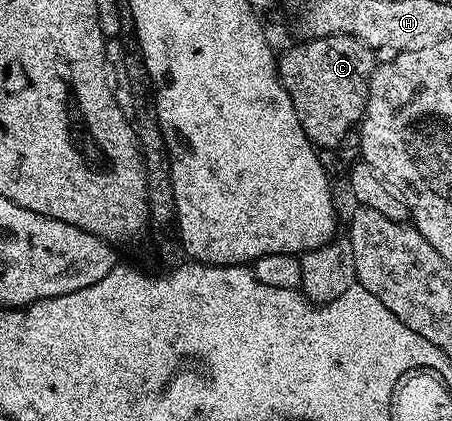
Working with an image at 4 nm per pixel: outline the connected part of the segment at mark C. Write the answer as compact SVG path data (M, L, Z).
M326 35L320 39L299 41L296 47L288 49L277 59L279 81L289 93L293 105L297 109L297 117L301 121L301 129L315 144L316 148L344 146L351 131L351 123L358 118L359 111L366 106L367 82L377 66L376 52L352 35Z

